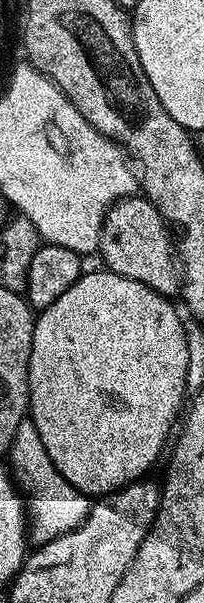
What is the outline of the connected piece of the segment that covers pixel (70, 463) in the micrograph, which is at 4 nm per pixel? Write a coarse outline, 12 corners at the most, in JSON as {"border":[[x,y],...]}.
{"border":[[118,273],[33,323],[28,416],[93,499],[187,401],[186,322]]}

